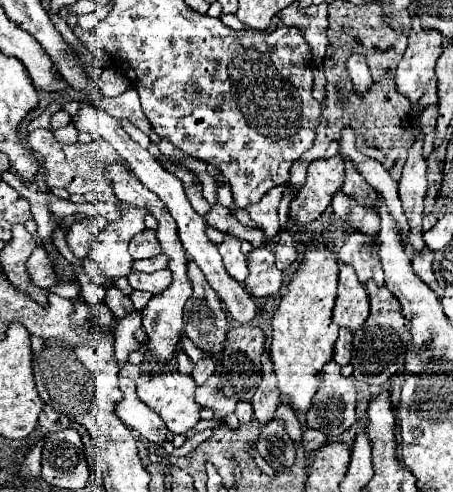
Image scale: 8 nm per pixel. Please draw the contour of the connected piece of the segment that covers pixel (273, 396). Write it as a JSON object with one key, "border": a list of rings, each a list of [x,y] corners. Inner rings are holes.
{"border":[[[267,355],[261,357],[261,365],[263,365],[263,381],[257,387],[257,393],[253,395],[253,409],[259,425],[265,425],[269,423],[269,419],[275,417],[275,407],[279,405],[279,389],[271,359]]]}

